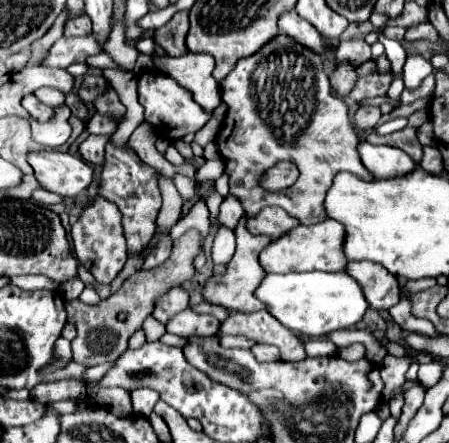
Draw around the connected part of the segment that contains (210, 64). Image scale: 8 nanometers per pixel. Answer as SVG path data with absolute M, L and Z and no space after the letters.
M186 53L180 57L152 55L152 63L160 73L174 77L182 87L192 91L194 101L208 113L220 105L220 87L212 77L216 61L208 53Z

